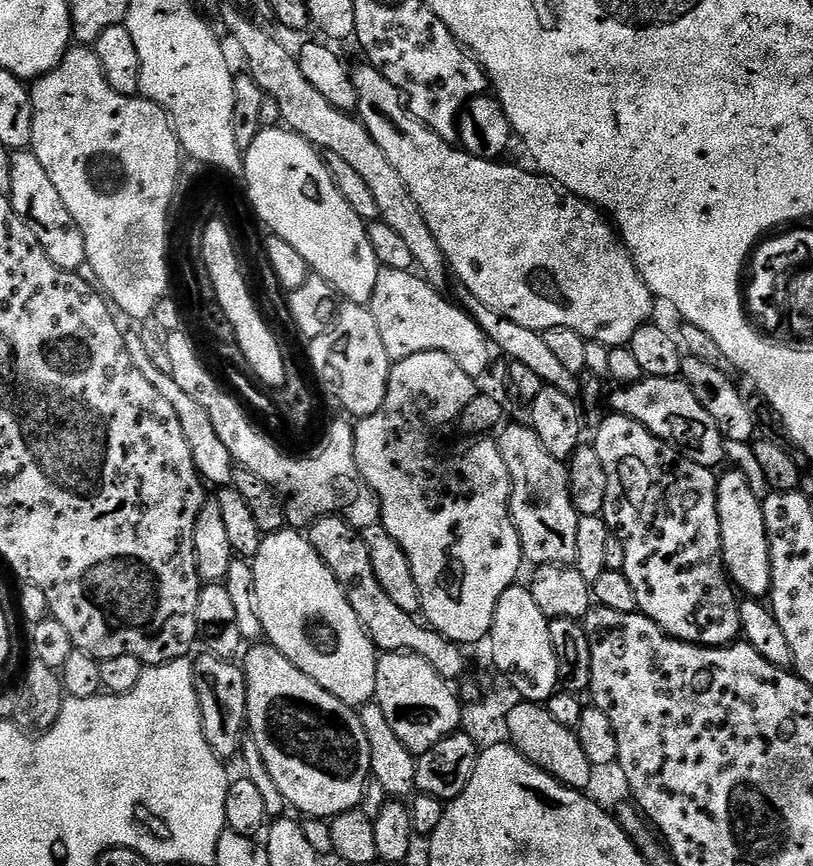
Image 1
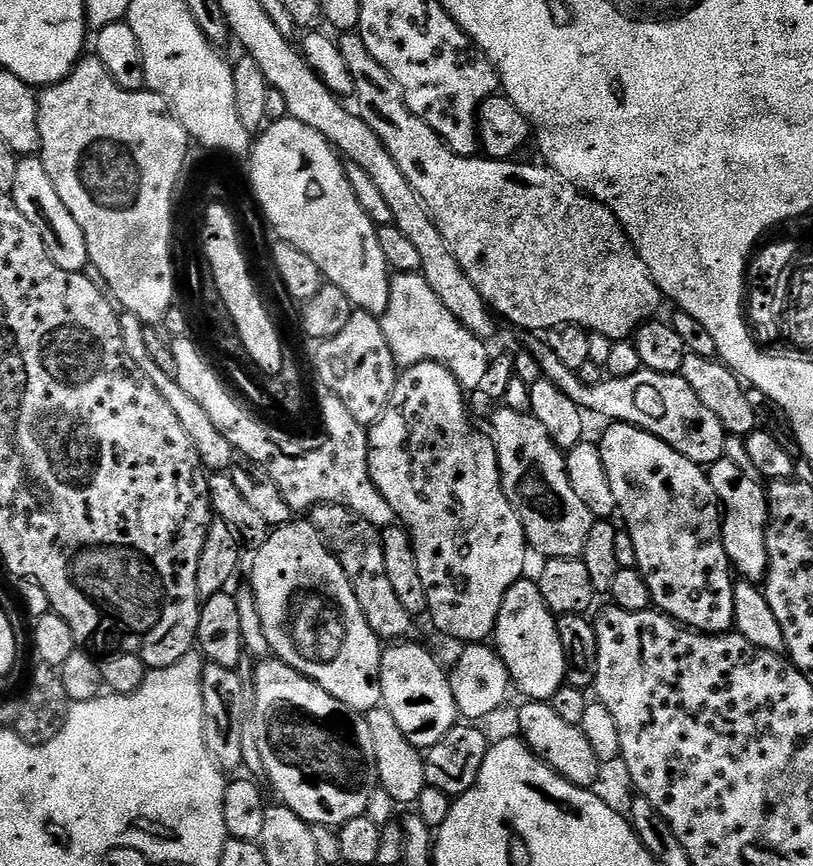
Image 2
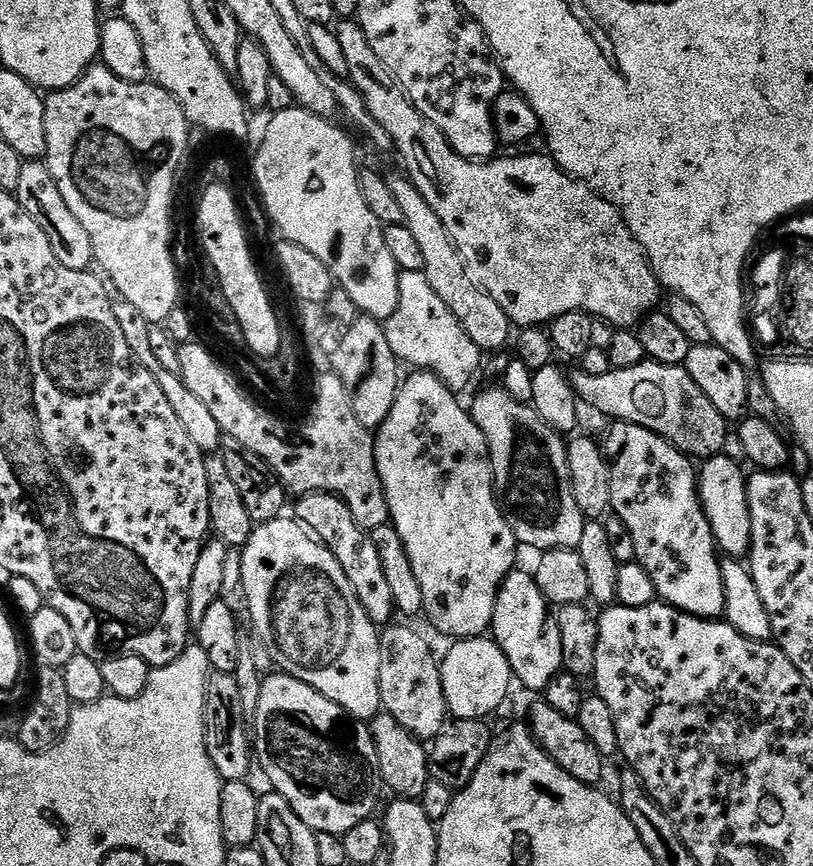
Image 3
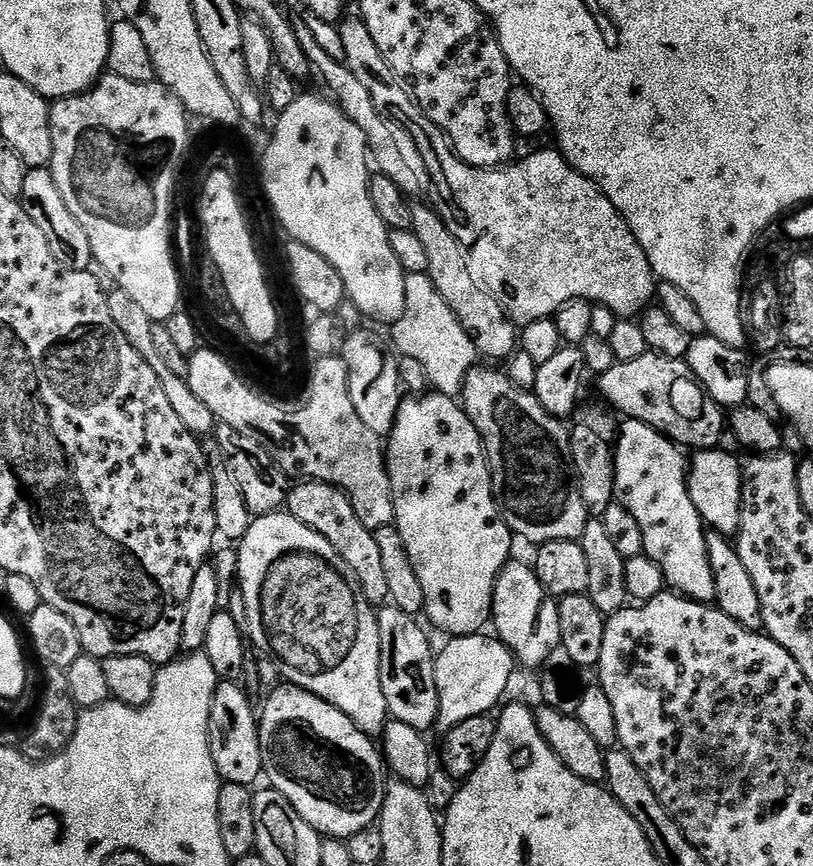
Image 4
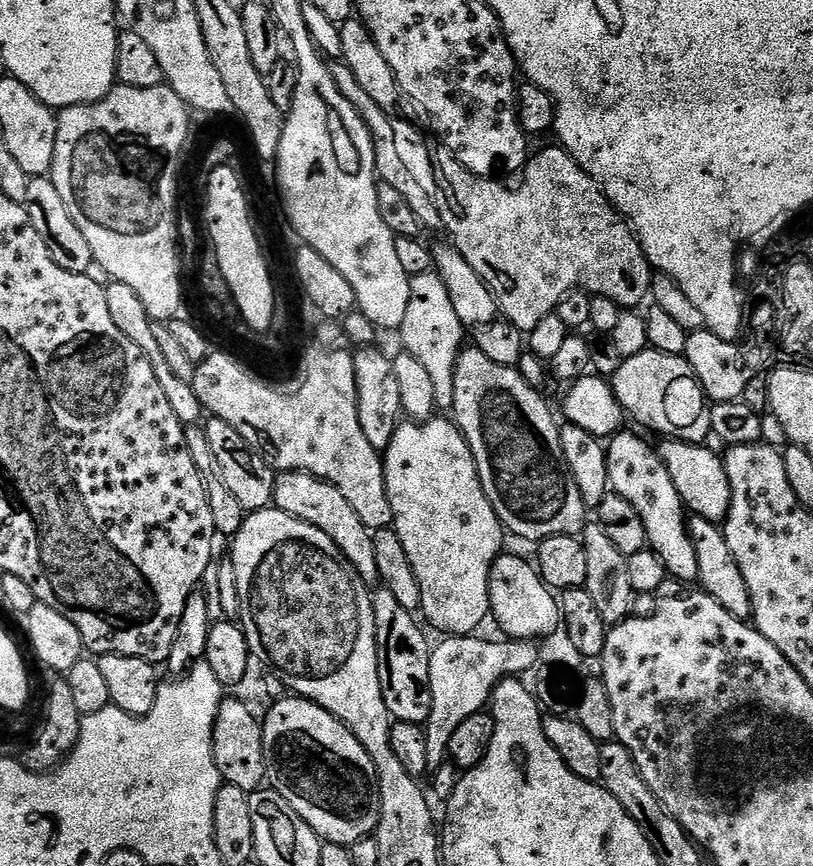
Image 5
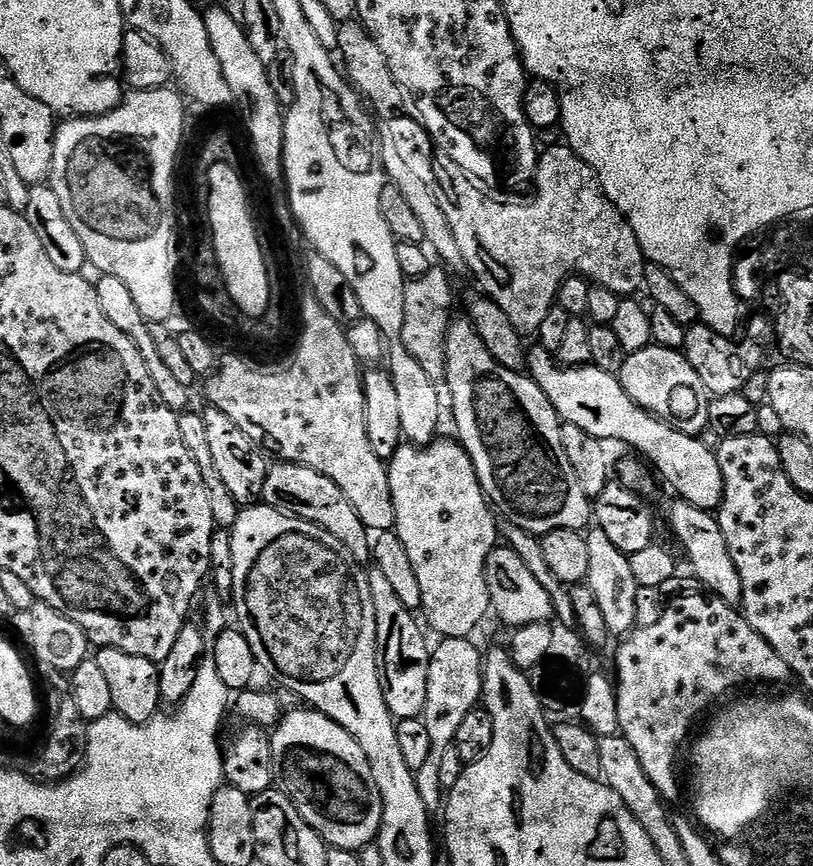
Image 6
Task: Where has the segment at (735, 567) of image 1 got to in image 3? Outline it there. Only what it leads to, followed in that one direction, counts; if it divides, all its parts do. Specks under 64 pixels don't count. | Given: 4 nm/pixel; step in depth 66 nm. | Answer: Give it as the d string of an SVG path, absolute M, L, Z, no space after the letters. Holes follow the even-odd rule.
M723 454L709 456L703 464L704 469L701 467L698 472L698 491L719 551L725 557L747 557L752 547L752 515L748 505L746 472L740 469L741 465L737 461Z

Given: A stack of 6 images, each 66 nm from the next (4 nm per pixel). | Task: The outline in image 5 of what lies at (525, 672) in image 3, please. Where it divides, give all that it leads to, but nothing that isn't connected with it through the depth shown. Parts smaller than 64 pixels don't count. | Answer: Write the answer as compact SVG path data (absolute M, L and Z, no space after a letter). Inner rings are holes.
M501 554L496 557L490 570L488 593L490 594L491 619L500 623L505 637L514 640L539 641L539 636L548 636L561 627L560 602L531 563L520 556Z

